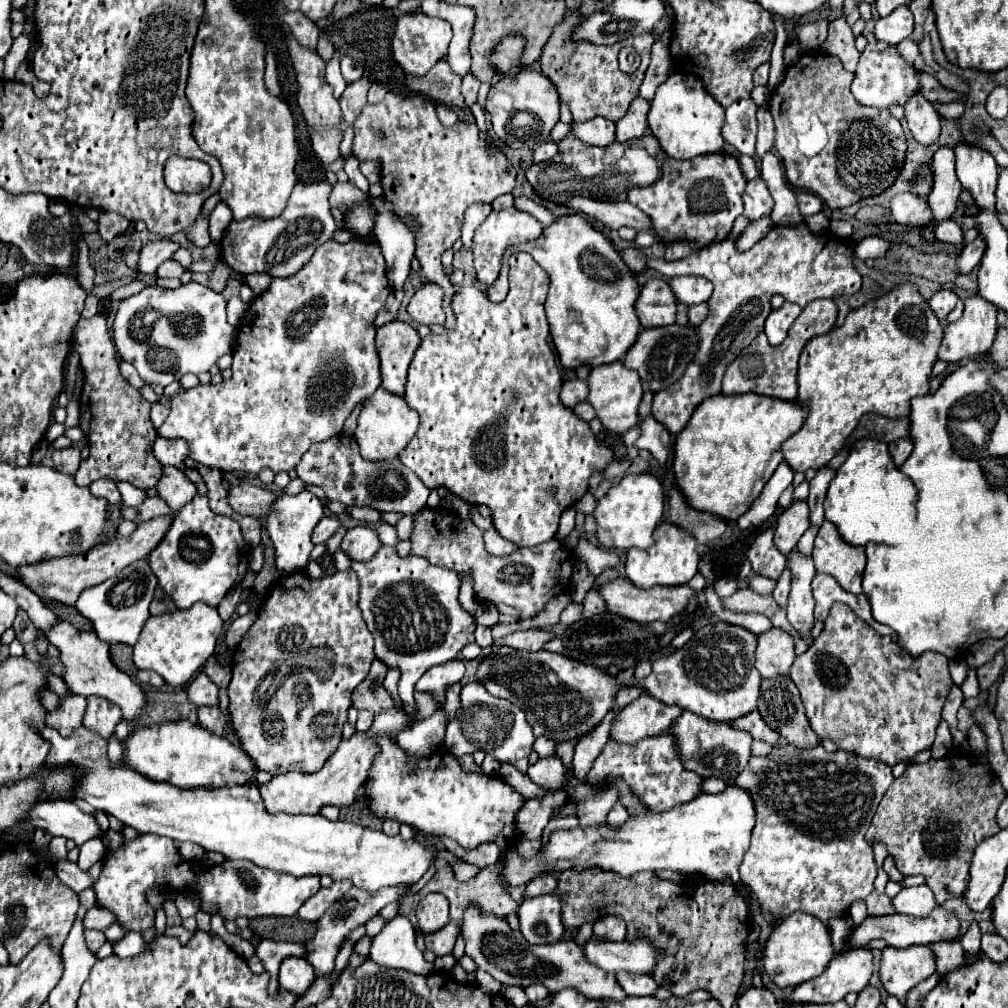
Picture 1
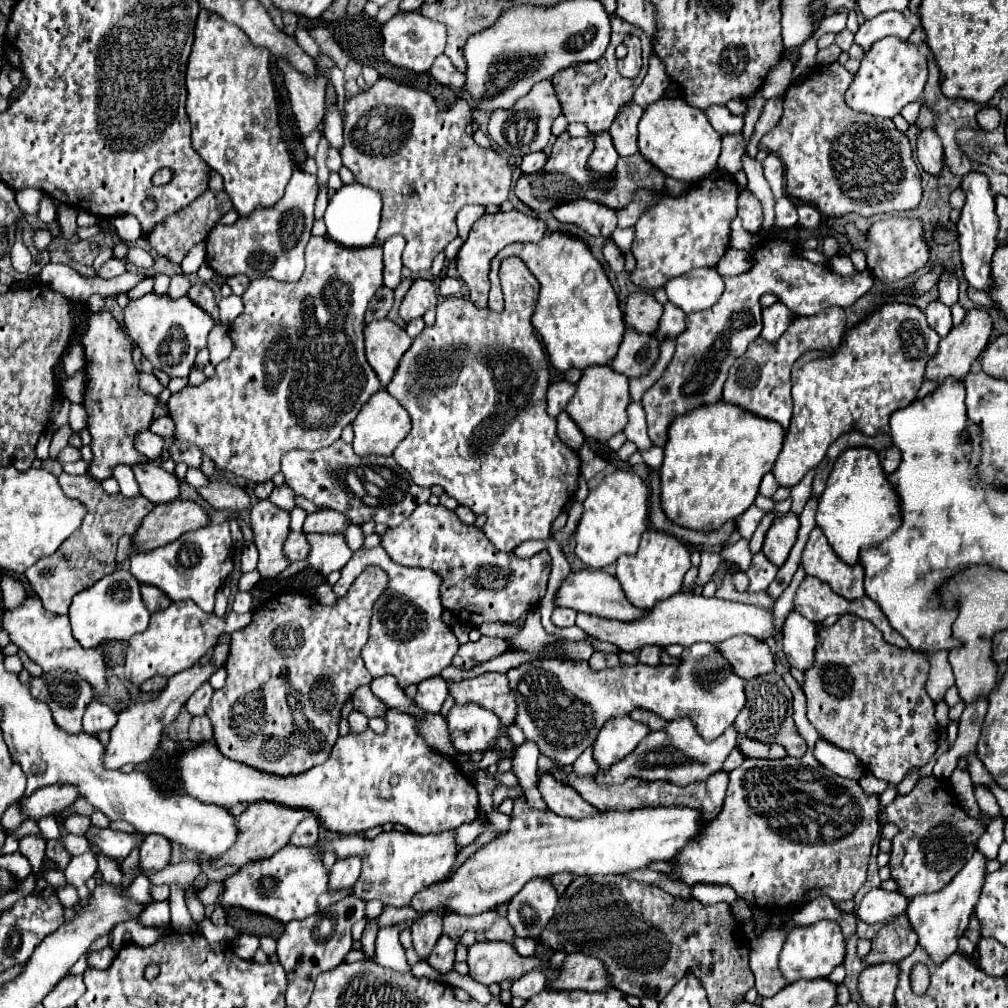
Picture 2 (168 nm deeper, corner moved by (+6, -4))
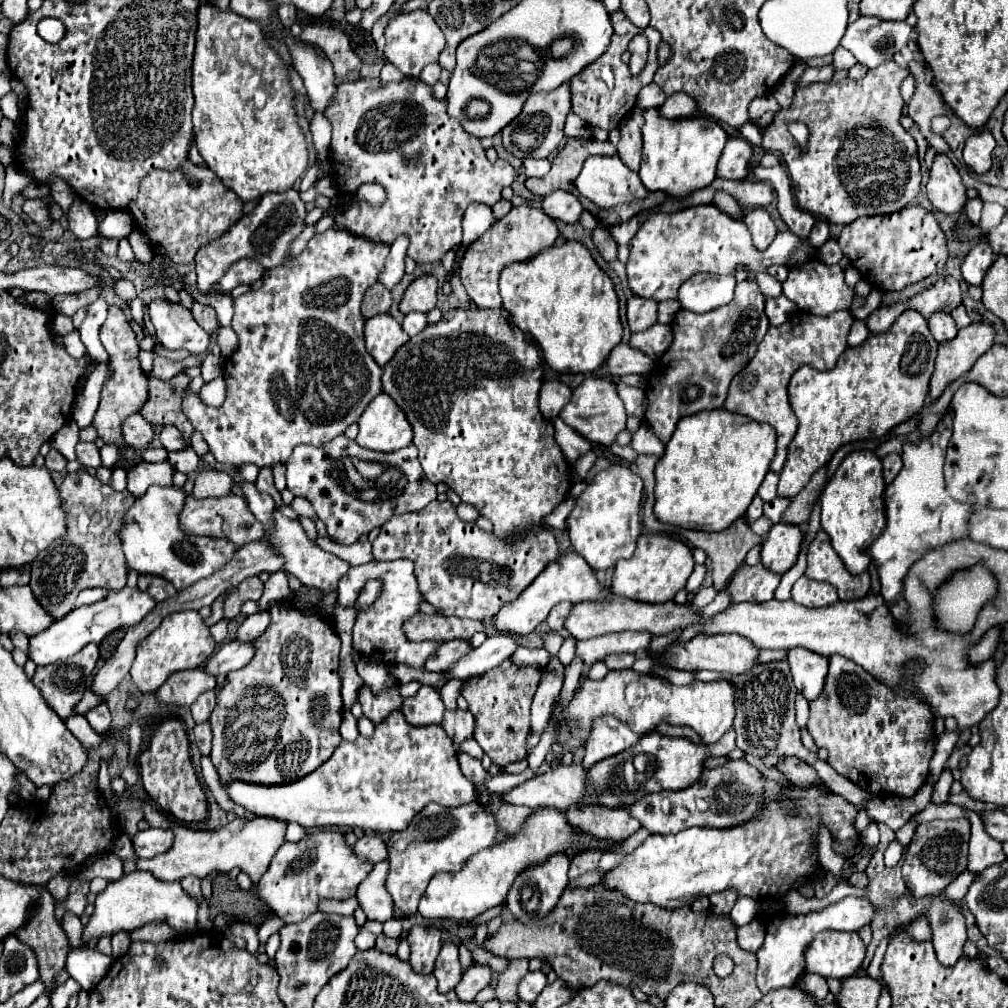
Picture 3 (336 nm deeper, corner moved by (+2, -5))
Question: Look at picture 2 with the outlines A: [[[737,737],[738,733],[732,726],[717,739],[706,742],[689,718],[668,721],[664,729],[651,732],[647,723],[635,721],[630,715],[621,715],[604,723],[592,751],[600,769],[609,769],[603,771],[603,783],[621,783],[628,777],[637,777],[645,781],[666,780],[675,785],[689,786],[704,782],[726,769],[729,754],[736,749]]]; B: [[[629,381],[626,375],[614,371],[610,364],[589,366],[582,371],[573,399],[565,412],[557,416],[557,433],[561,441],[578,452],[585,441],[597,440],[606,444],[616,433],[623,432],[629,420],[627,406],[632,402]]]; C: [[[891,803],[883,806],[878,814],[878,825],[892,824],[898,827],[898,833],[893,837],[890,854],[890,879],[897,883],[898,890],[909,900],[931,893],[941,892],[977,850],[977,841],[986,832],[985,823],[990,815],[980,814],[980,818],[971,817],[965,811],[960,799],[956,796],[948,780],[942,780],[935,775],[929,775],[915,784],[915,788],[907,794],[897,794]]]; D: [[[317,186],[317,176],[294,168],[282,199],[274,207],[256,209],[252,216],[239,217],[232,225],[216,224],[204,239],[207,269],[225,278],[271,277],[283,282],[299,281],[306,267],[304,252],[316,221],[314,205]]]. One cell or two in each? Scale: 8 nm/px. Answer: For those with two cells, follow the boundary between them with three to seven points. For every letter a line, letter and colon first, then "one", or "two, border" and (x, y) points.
A: two, border (651, 732), (632, 751), (608, 768)
B: two, border (565, 412), (577, 426), (587, 440)
C: one
D: one

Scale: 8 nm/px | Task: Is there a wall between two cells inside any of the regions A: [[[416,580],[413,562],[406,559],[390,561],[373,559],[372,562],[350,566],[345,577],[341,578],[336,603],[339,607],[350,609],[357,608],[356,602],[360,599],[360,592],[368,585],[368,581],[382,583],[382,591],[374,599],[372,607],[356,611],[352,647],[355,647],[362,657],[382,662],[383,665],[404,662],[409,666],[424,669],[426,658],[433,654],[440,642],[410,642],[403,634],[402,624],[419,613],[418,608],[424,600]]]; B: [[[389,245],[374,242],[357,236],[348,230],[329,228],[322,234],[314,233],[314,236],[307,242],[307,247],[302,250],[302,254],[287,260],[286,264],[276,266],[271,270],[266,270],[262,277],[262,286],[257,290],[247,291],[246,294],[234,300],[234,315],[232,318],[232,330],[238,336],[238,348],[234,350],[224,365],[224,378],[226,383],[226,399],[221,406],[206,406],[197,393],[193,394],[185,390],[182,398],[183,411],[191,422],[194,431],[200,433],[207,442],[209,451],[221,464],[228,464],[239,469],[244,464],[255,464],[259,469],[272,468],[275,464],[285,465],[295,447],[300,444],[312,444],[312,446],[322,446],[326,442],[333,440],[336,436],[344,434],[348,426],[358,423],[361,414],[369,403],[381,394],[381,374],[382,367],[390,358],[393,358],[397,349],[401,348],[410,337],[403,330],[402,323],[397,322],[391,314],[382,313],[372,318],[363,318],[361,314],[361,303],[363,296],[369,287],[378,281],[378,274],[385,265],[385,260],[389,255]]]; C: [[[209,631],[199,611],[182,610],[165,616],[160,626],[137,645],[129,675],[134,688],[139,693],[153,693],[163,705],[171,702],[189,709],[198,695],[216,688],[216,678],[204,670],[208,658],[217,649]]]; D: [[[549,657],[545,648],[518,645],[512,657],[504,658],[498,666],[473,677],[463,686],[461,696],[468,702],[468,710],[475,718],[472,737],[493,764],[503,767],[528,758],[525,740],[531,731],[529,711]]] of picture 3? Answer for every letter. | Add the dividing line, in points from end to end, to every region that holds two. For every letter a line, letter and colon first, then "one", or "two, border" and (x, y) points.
A: one
B: two, border (366, 319), (363, 322), (364, 346), (366, 351), (381, 367)
C: two, border (203, 666), (174, 672), (154, 693)
D: two, border (512, 657), (518, 665), (534, 665), (542, 669)

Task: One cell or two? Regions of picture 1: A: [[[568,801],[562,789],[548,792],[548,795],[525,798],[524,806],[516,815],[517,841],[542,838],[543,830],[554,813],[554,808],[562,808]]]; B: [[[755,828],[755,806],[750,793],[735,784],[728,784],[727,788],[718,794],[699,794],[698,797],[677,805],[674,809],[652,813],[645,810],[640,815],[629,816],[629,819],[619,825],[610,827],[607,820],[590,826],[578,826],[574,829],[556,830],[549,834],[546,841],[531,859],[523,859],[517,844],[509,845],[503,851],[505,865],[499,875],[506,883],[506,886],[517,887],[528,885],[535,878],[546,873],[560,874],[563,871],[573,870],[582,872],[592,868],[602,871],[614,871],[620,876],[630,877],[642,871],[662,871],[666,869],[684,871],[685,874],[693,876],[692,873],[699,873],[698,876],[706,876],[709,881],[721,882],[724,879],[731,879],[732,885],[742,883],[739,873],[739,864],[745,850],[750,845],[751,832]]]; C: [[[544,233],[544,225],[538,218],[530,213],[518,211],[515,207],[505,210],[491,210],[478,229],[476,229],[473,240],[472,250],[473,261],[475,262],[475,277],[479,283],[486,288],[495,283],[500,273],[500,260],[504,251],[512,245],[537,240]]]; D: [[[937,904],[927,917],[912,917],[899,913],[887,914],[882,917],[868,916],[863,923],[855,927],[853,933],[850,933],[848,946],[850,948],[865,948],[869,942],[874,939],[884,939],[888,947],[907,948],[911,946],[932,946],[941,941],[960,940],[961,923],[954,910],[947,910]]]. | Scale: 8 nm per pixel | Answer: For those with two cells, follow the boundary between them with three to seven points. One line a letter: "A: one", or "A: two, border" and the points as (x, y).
A: one
B: one
C: one
D: one

